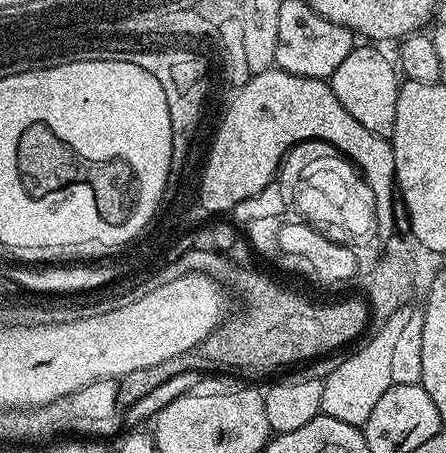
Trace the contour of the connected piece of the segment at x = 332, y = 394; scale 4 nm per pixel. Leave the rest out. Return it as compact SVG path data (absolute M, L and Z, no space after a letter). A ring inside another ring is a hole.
M396 311L389 319L379 324L380 328L373 333L372 339L365 338L353 355L348 355L337 362L336 368L323 379L321 412L338 421L346 421L346 425L363 428L366 417L374 409L374 404L392 387L390 375L393 346L405 328L408 311ZM368 339L368 340L367 340ZM365 342L365 343L364 343ZM364 343L364 344L363 344Z

